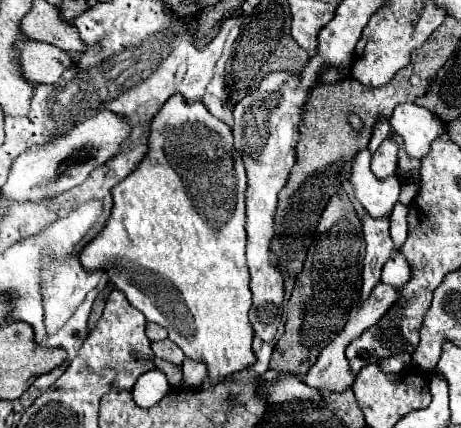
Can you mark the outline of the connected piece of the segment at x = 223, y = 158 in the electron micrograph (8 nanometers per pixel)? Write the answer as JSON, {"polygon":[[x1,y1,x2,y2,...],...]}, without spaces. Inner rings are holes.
{"polygon":[[172,95,160,113,152,121,152,133,148,137,148,153,142,159,142,163,124,179,120,181,114,189,114,209,110,215,110,221,106,227,100,231,100,235,90,241,84,251,80,253,80,261,84,269,104,269,110,275,110,283,114,283,116,289,124,291,128,301,140,309,150,323,156,323,168,331,168,339,174,341,188,359,192,361,202,361,208,367,208,377,210,379,226,379,232,377,234,373,248,369,250,365,256,363,256,355,252,351,252,339,254,331,248,319,248,311,252,305,252,293,250,293,250,273,246,269,246,205,244,205,244,191,246,191,246,173,242,165,240,153,232,145,232,129,218,121,202,103,186,103,180,95]]}

